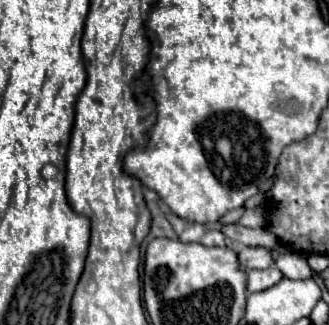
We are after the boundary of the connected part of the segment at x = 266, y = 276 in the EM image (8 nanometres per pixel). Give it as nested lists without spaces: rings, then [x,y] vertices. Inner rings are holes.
[[[278,268],[252,270],[252,272],[248,272],[246,288],[248,288],[248,292],[262,292],[262,290],[268,290],[270,286],[278,284],[280,280],[282,280],[282,272]]]

